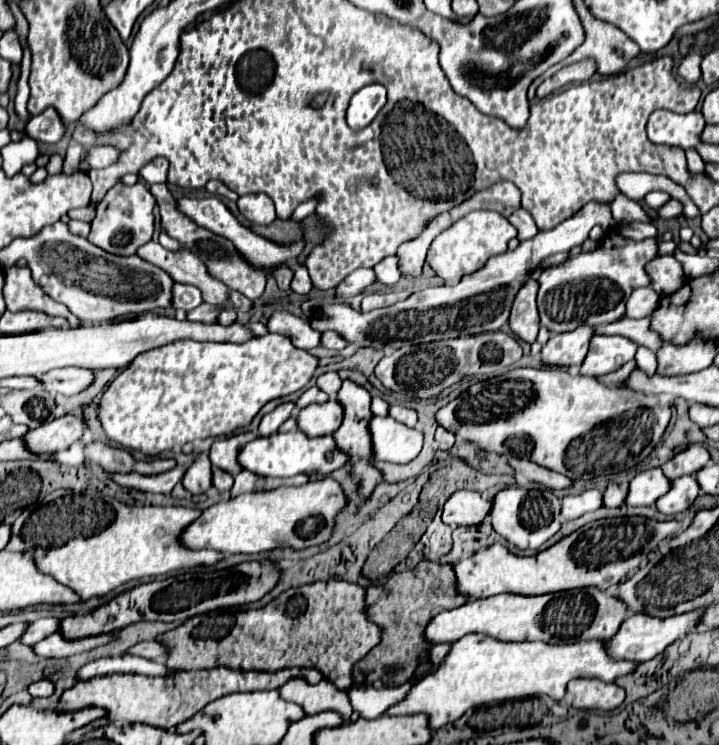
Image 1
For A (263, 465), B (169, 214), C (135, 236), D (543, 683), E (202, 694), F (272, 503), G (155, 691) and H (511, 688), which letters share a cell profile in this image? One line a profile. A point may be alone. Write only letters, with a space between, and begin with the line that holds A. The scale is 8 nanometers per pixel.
A
B
C
D H
E G
F

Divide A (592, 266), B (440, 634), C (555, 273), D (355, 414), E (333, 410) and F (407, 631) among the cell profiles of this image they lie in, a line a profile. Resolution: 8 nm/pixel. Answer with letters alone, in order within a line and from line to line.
A C
B
D
E
F

